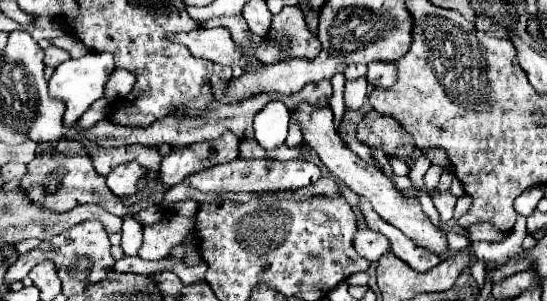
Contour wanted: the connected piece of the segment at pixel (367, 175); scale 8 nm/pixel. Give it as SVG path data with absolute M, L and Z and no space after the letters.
M301 102L295 110L291 110L291 118L299 124L301 132L303 132L303 140L309 148L313 148L319 158L323 160L323 164L339 178L343 180L353 192L357 192L359 196L367 198L373 206L373 210L389 224L393 224L395 228L399 228L405 236L409 236L411 240L415 240L421 248L425 248L431 254L437 254L441 258L445 258L451 250L447 244L447 232L441 226L435 226L429 216L423 212L419 198L407 198L393 182L391 178L387 178L377 166L371 166L367 162L363 162L355 152L351 152L339 138L335 124L333 124L333 110L329 106L313 106L307 102Z

